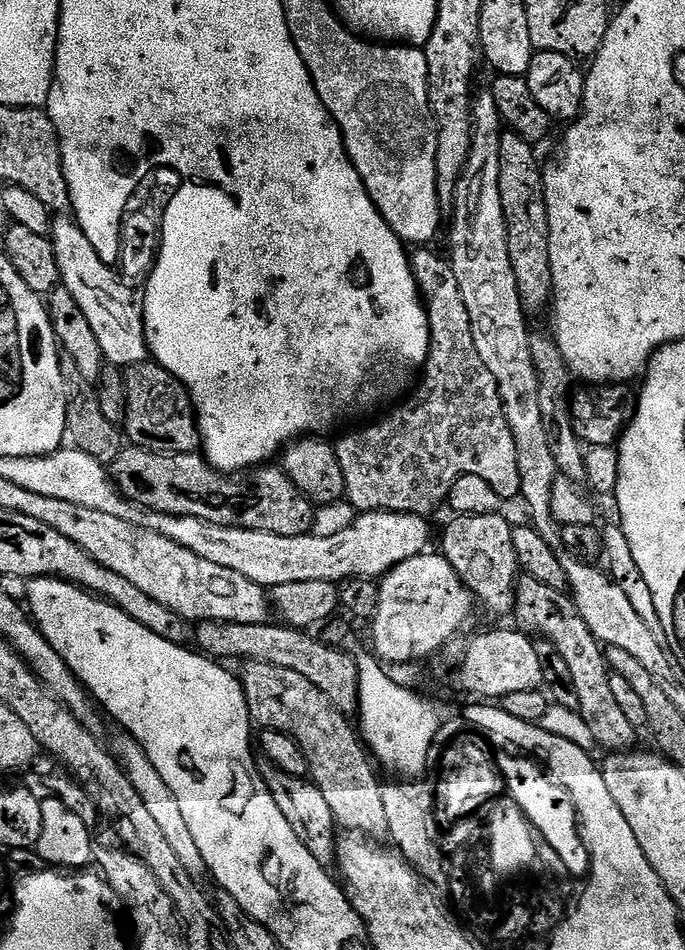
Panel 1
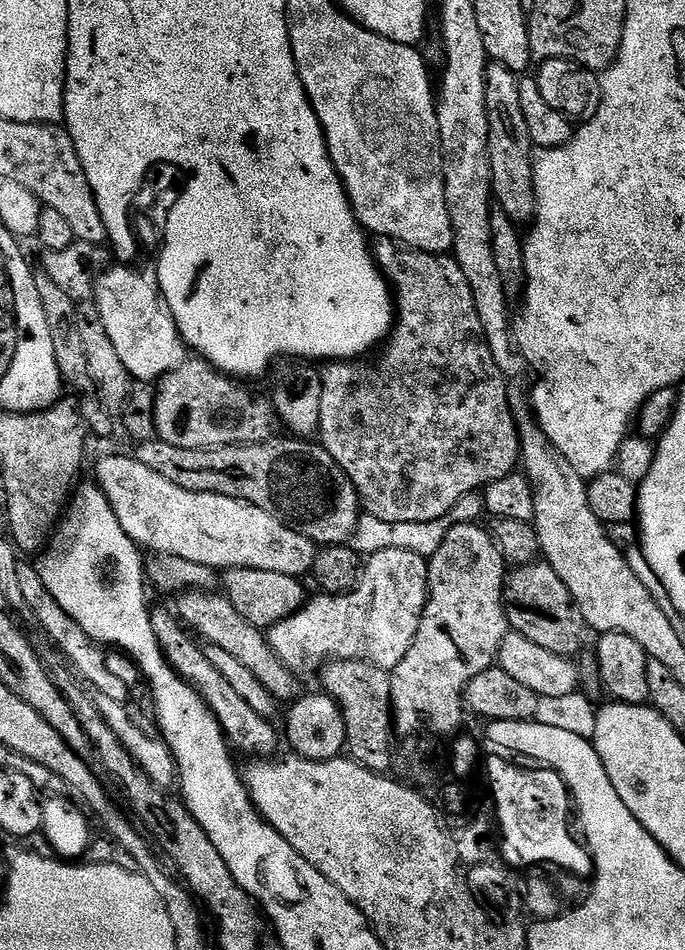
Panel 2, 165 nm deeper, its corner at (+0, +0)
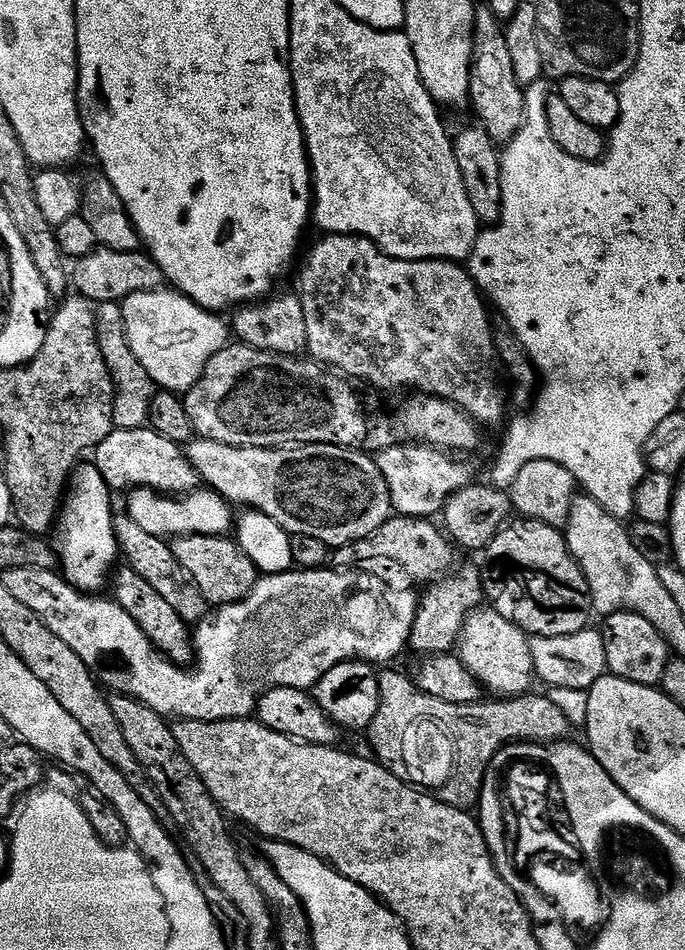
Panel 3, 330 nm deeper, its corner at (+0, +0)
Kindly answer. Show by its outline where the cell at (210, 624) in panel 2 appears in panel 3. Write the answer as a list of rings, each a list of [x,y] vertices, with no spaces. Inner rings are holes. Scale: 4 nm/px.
[[[127,514],[117,515],[115,521],[120,555],[126,561],[127,567],[134,569],[141,578],[146,578],[146,582],[150,582],[150,586],[154,586],[154,590],[158,590],[158,595],[189,626],[199,625],[201,620],[209,619],[210,605],[202,596],[202,591],[198,590],[198,586],[192,581],[190,574],[177,562],[175,554],[172,553],[171,543],[154,534],[146,534],[146,530],[142,530]]]

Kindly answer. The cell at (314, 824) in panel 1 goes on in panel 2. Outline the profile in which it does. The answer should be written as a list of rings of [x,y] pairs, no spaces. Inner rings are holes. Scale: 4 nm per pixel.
[[[171,607],[151,609],[152,625],[154,626],[154,638],[158,638],[158,646],[164,651],[164,657],[170,662],[170,666],[181,678],[191,684],[194,691],[206,702],[206,706],[214,714],[219,722],[220,729],[224,731],[224,737],[229,745],[235,750],[244,750],[252,754],[255,759],[268,760],[275,757],[279,752],[278,746],[282,736],[276,733],[275,723],[272,720],[262,718],[262,714],[254,711],[237,692],[230,687],[230,682],[214,670],[214,662],[206,658],[204,648],[197,639],[182,625],[179,616]]]

